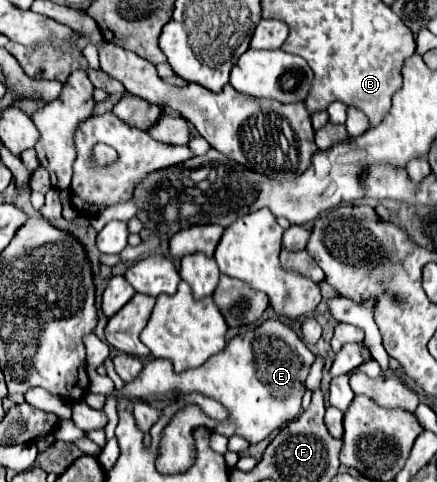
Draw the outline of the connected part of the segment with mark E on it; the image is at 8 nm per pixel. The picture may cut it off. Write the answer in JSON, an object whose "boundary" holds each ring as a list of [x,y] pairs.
{"boundary":[[[269,319],[269,321],[263,321],[259,327],[249,329],[249,331],[233,337],[221,353],[217,353],[215,357],[209,357],[199,369],[189,369],[189,371],[183,371],[183,373],[175,373],[171,361],[151,359],[141,369],[139,377],[133,383],[125,385],[123,395],[147,399],[151,395],[165,395],[169,391],[175,391],[179,397],[197,391],[205,397],[217,399],[229,411],[229,419],[225,423],[217,423],[215,429],[213,429],[215,433],[221,433],[221,435],[227,435],[227,437],[241,435],[249,443],[257,443],[257,441],[265,439],[267,435],[271,435],[273,431],[281,429],[285,423],[293,421],[301,413],[301,399],[305,395],[305,379],[309,375],[311,365],[313,365],[313,353],[303,345],[299,335],[291,327],[287,327],[285,323],[281,323],[277,319]]]}

